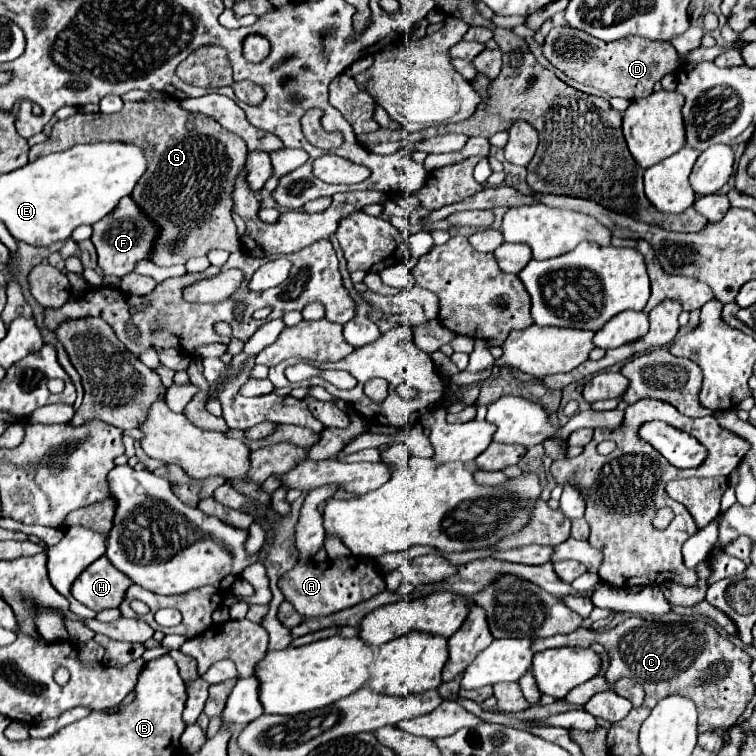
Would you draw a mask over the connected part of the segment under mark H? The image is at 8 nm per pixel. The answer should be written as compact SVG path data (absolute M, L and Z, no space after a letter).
M101 556L73 582L71 596L87 608L101 612L105 608L117 608L131 584L129 576L121 574L105 556Z

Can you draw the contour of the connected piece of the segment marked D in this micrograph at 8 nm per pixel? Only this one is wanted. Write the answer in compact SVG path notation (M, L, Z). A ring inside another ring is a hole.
M553 28L545 38L543 56L551 62L553 68L565 72L569 78L573 78L585 86L593 86L609 96L619 96L619 98L627 98L627 100L639 100L639 98L649 96L653 92L653 84L679 66L679 54L669 42L647 40L641 36L625 36L615 42L603 42L603 40L597 40L591 34L585 34L575 28Z

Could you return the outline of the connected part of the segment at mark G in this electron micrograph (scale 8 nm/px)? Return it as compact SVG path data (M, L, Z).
M141 100L141 102L125 102L121 112L115 114L83 114L77 112L69 116L67 120L55 122L49 138L41 144L31 146L29 160L37 160L39 156L51 154L51 152L63 152L75 144L85 142L137 142L145 146L145 156L149 158L149 170L143 174L141 182L133 190L133 200L139 202L141 208L145 208L145 214L149 214L163 230L155 242L155 250L151 256L153 264L185 264L189 258L195 256L207 256L209 250L227 250L237 252L241 250L241 242L237 236L237 228L231 218L231 192L233 192L233 180L241 172L247 160L247 146L245 140L229 130L225 130L217 120L205 116L187 112L179 106L179 102L161 102L161 100Z

